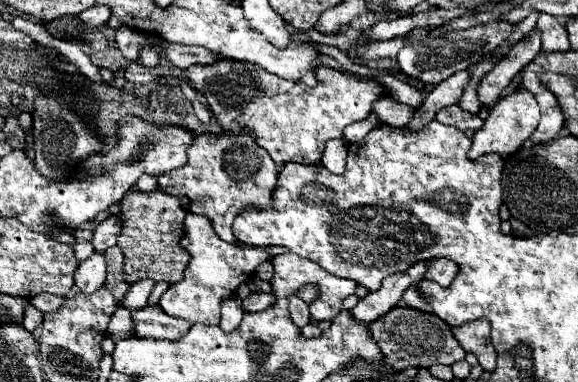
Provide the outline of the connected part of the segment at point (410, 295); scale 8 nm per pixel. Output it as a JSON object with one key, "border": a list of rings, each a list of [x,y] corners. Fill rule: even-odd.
{"border":[[[410,286],[402,296],[403,303],[411,308],[419,309],[433,314],[431,306],[419,298],[414,286]]]}

